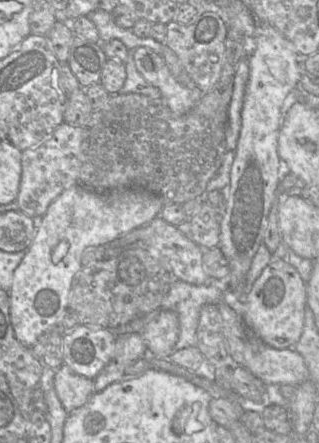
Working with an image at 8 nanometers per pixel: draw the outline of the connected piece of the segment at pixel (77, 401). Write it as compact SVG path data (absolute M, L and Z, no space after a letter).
M65 364L56 369L54 387L68 414L87 403L94 392L93 384L92 379L74 373Z

